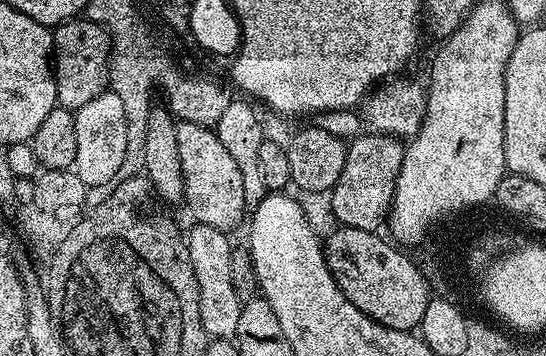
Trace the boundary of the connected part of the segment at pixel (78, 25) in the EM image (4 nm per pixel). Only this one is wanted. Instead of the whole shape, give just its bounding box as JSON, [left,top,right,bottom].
[53,18,111,110]

